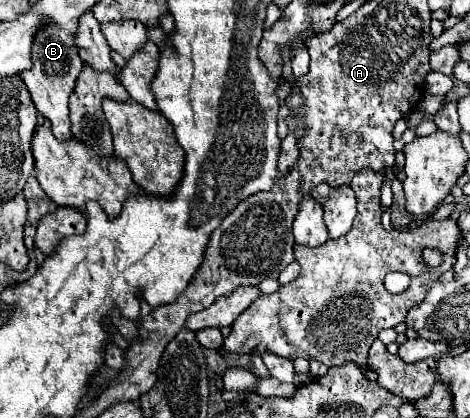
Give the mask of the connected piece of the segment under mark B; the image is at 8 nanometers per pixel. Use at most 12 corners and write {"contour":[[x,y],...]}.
{"contour":[[47,25],[33,37],[21,77],[51,121],[71,137],[67,99],[83,69],[75,35]]}

